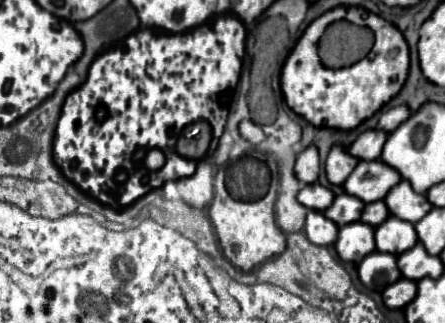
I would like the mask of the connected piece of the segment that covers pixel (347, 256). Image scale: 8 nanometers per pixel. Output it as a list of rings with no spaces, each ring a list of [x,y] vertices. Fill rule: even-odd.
[[[357,220],[355,224],[345,224],[339,228],[335,250],[343,262],[359,264],[363,256],[375,250],[375,228]]]

